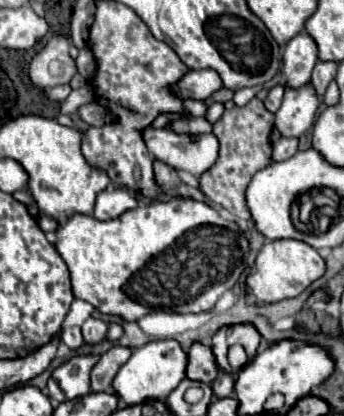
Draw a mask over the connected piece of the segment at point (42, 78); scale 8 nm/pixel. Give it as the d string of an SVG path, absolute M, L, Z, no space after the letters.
M53 34L29 64L29 78L39 88L69 84L75 72L75 62L69 56L69 40L63 34Z

